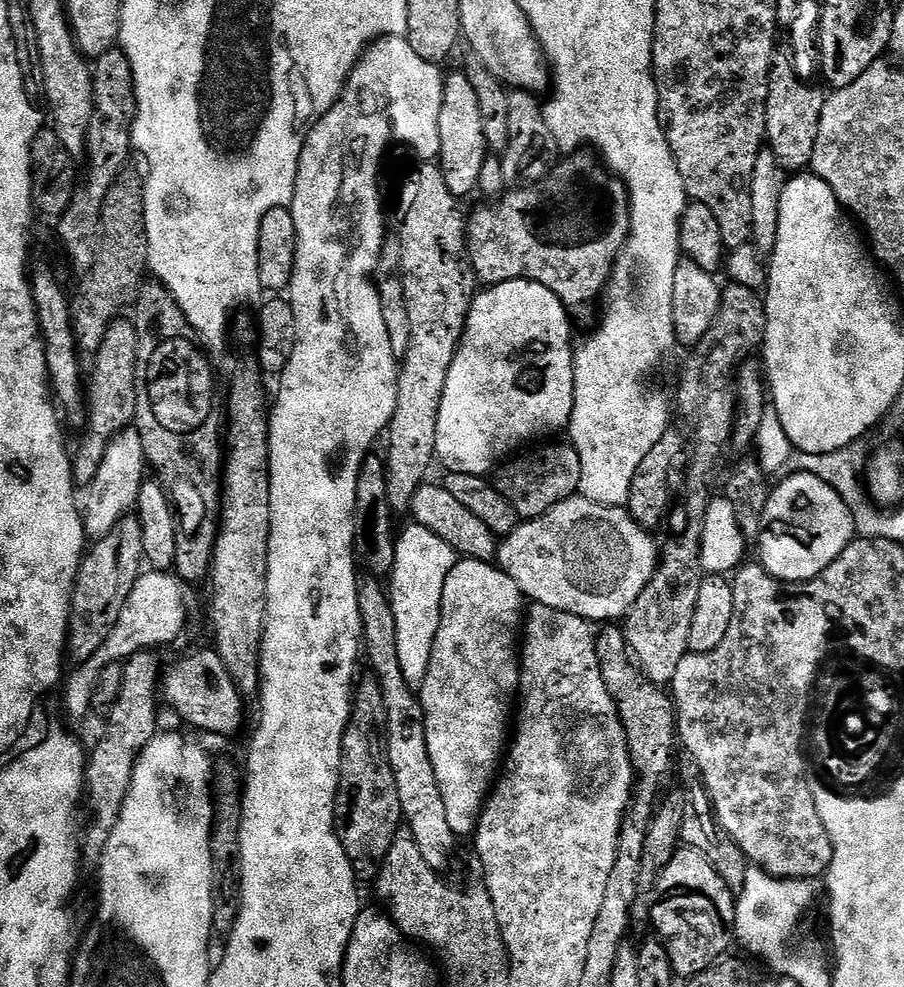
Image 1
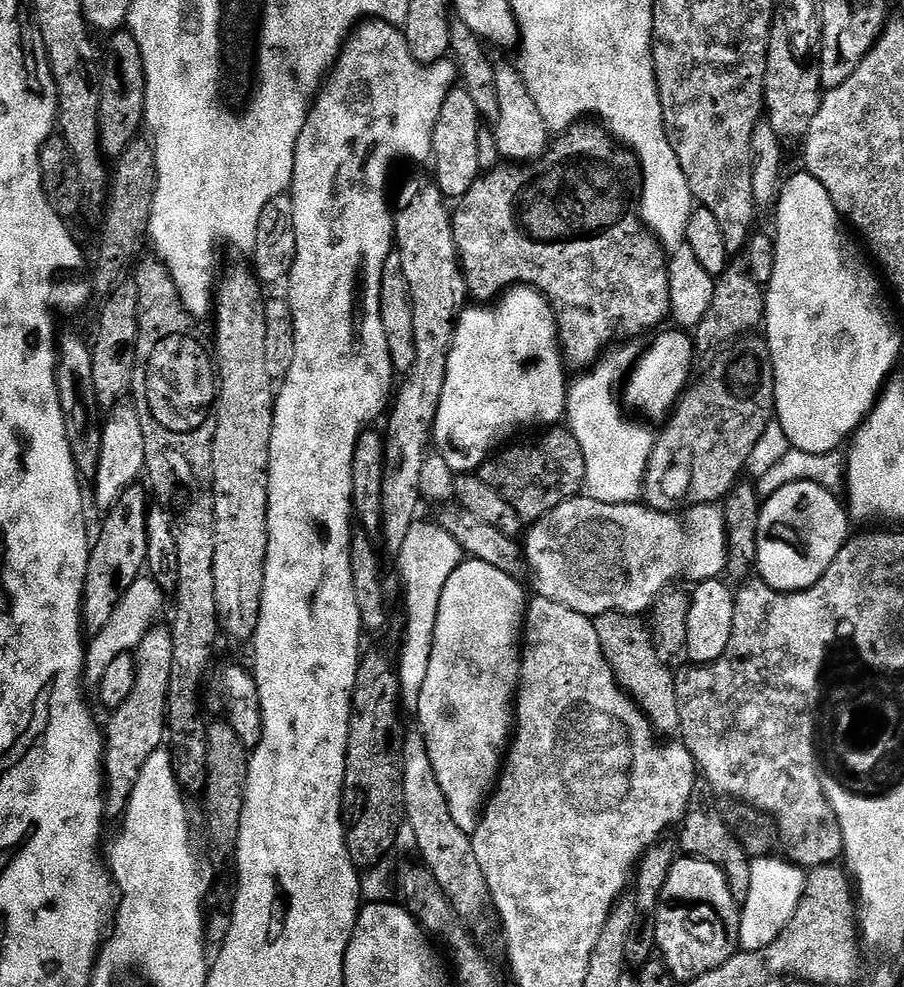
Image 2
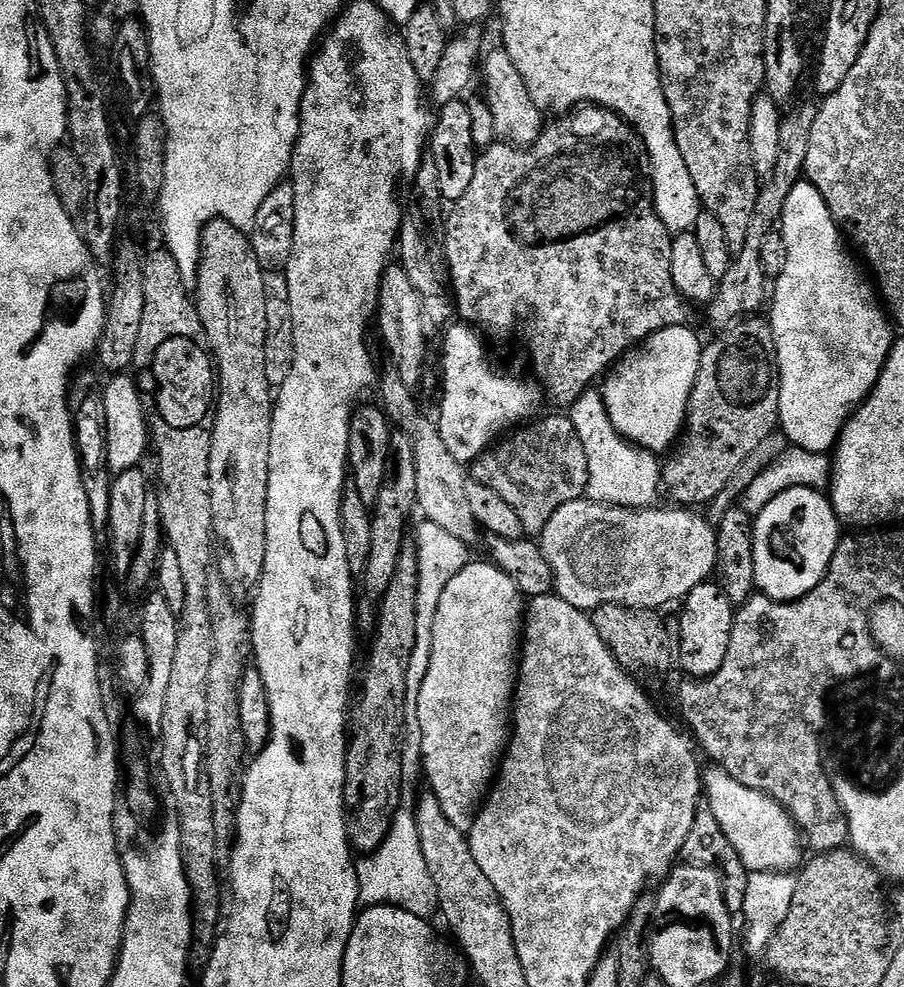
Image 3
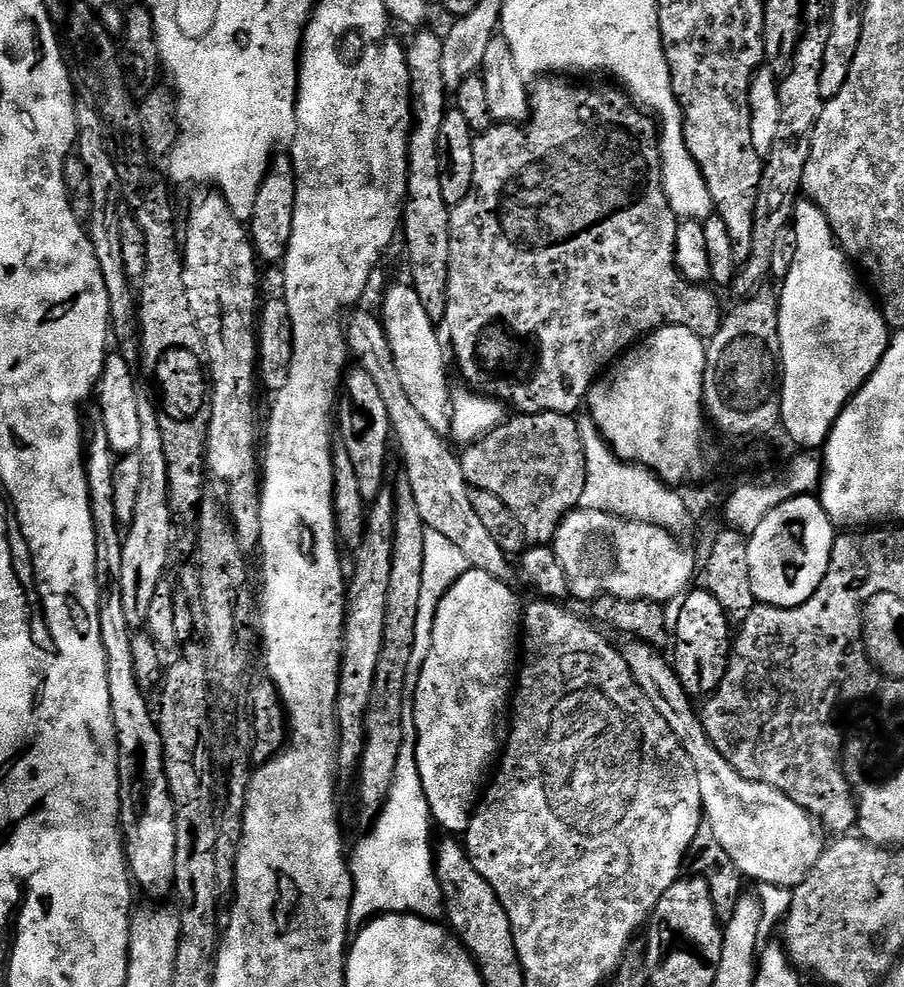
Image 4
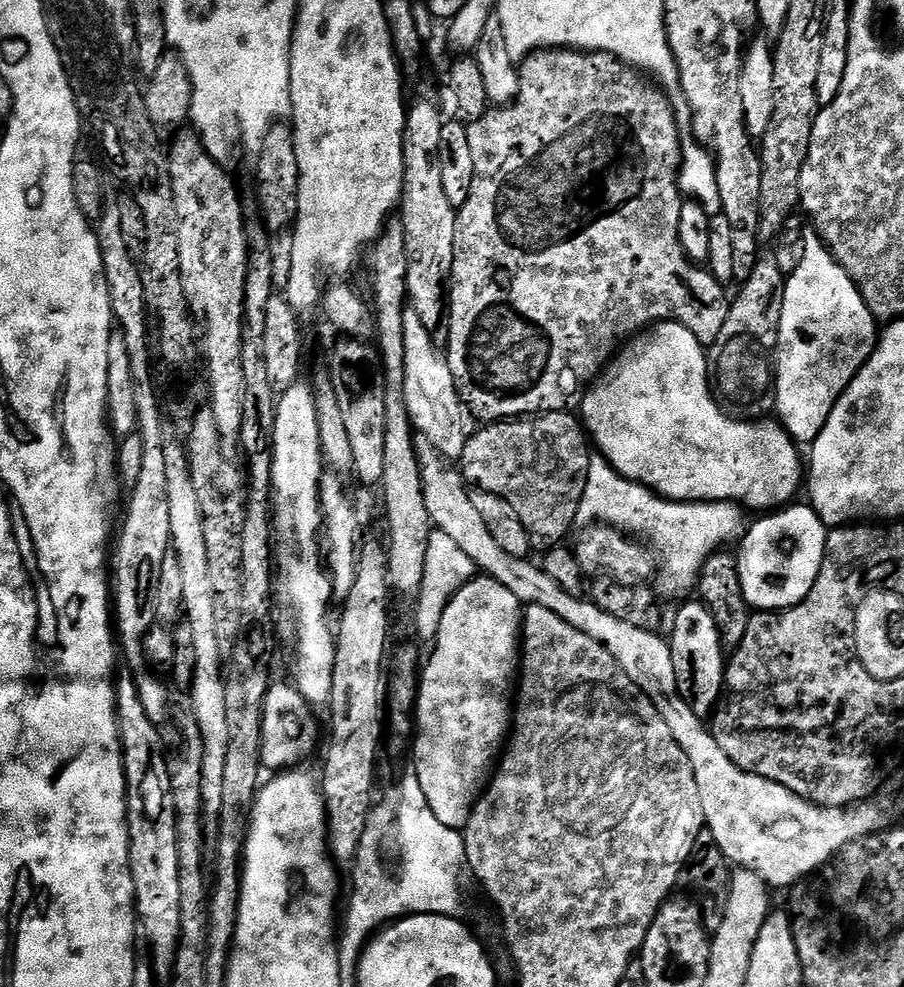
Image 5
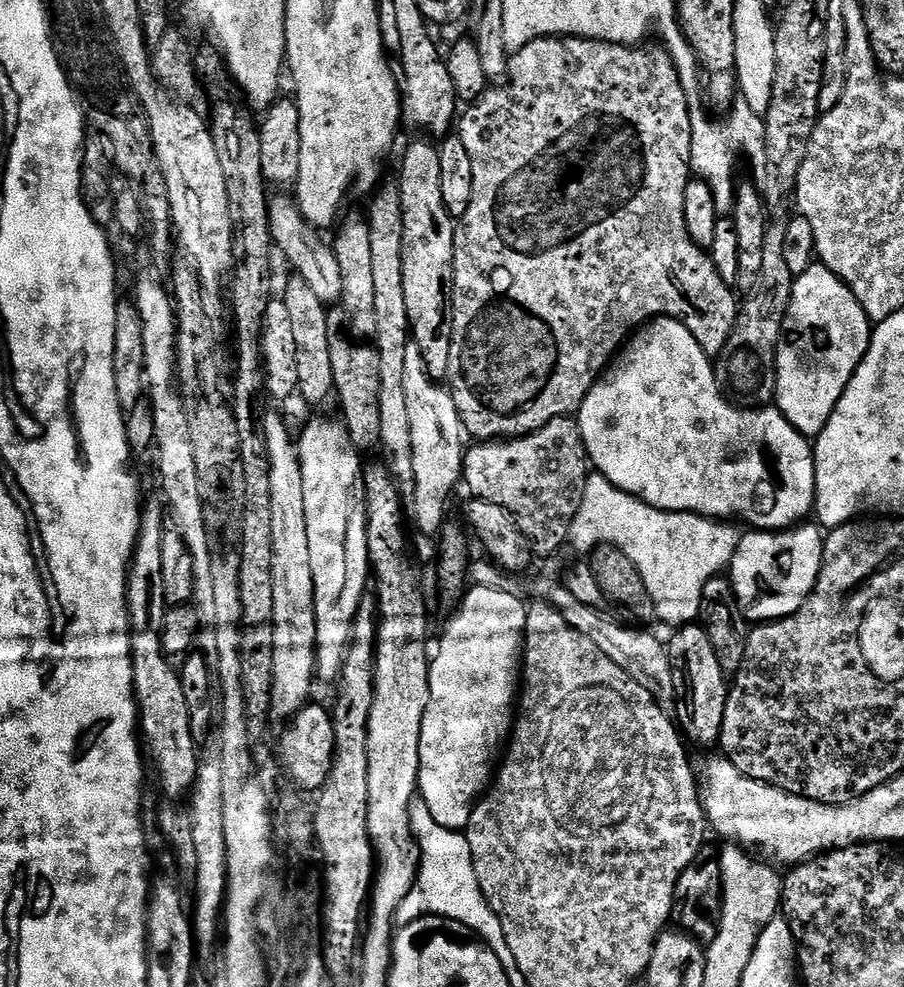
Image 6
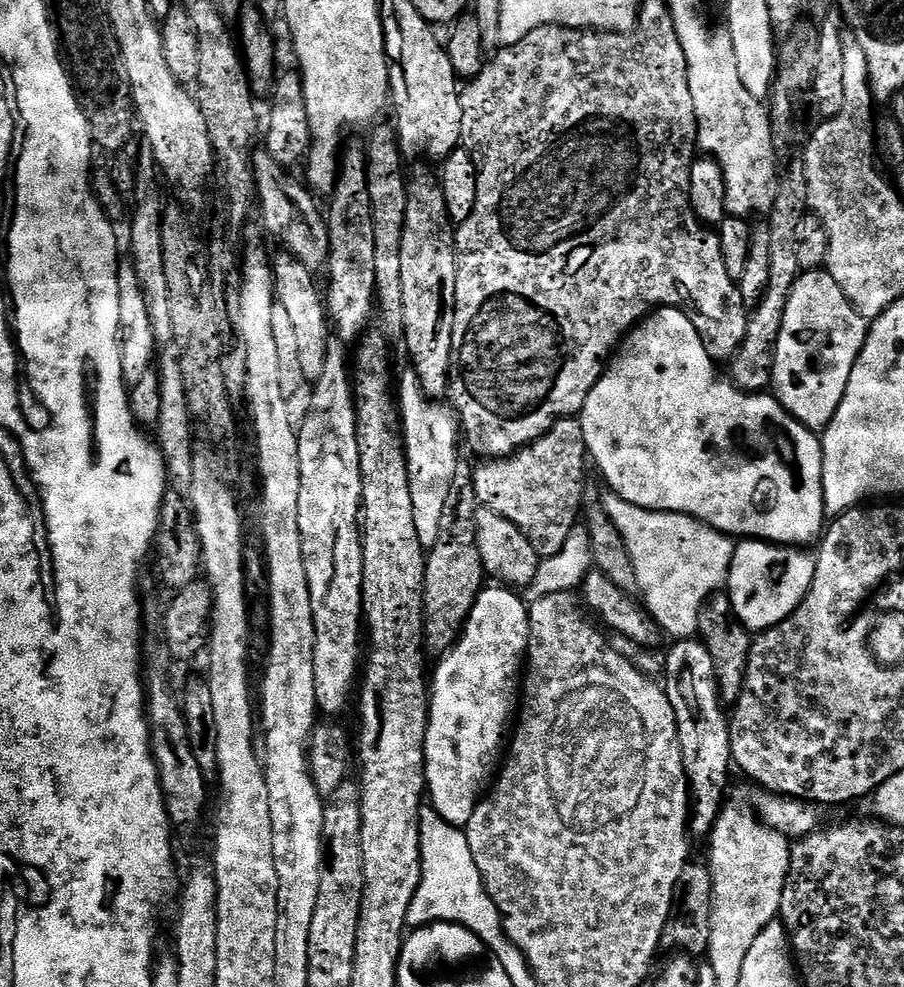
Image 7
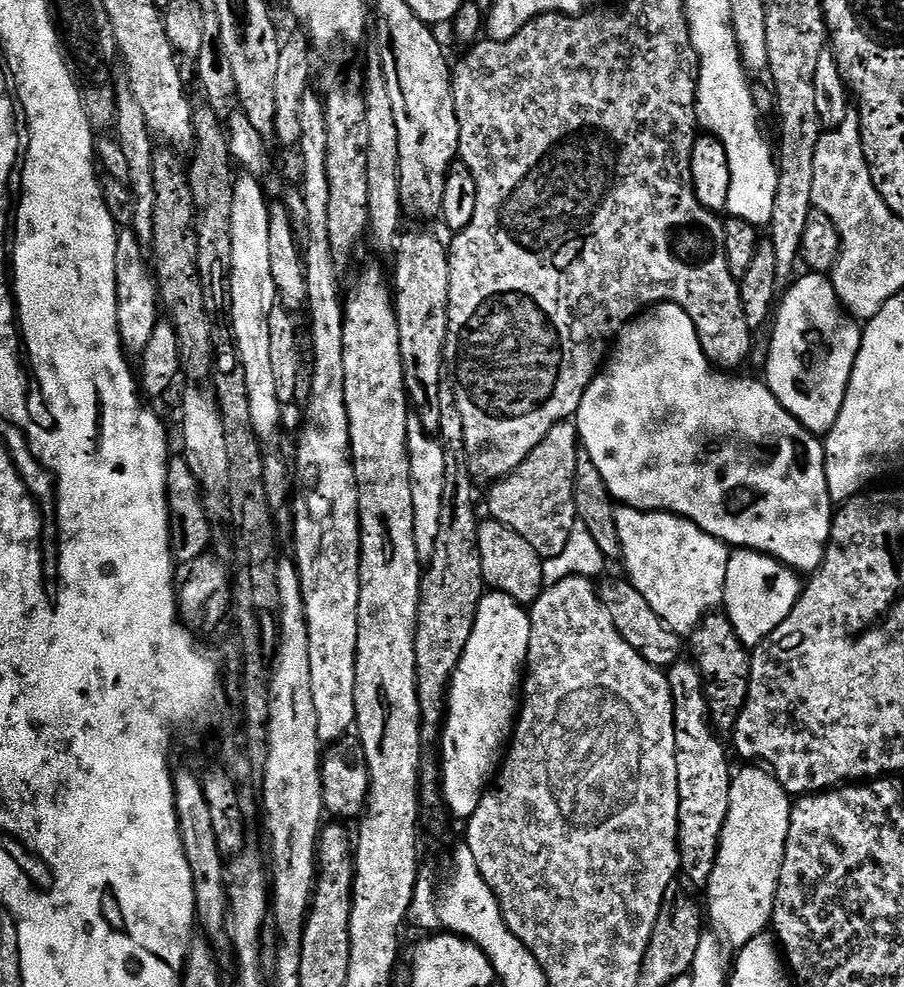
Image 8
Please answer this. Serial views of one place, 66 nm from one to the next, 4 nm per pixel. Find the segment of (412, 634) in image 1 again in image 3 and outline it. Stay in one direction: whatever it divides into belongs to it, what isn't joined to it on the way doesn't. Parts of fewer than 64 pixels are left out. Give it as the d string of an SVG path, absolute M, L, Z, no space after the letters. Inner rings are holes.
M421 521L420 526L415 527L414 543L416 552L419 554L419 584L418 584L418 617L417 617L417 645L410 656L410 665L406 674L406 726L404 727L404 749L402 750L402 774L404 775L405 785L421 783L422 765L424 755L422 754L422 722L418 719L418 696L421 694L422 682L425 681L426 673L430 668L430 654L433 652L433 624L434 618L437 616L438 603L441 602L442 591L449 585L454 574L458 574L469 563L470 552L469 547L462 543L458 538L454 538L452 534L443 530L442 526L437 526L428 521Z

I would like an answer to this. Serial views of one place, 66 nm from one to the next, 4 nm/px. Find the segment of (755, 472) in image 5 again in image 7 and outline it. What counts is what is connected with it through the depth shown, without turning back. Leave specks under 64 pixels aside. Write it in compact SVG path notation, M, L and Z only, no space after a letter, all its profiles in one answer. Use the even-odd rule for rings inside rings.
M657 307L644 317L635 328L624 337L618 351L611 357L610 367L600 377L600 381L588 392L584 409L578 413L584 441L588 447L591 463L596 463L598 471L604 475L615 495L622 497L639 508L651 512L681 512L684 516L693 516L714 530L733 538L766 540L770 544L785 546L815 545L821 539L826 528L824 511L824 491L822 490L822 458L824 446L821 437L813 429L800 424L780 405L772 394L744 392L736 387L731 379L716 380L716 368L712 356L706 350L698 330L694 330L694 319L684 308Z

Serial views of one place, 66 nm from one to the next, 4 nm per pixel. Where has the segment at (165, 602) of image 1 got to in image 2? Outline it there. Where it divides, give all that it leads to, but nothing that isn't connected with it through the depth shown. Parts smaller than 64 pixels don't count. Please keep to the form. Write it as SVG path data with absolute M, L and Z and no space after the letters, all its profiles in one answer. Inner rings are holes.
M141 576L134 585L130 586L130 590L123 595L122 601L114 610L110 622L102 631L95 633L87 645L84 662L84 683L87 687L98 688L114 659L135 651L141 644L142 638L151 632L159 621L156 619L164 608L164 599L166 599L166 593L149 576Z

